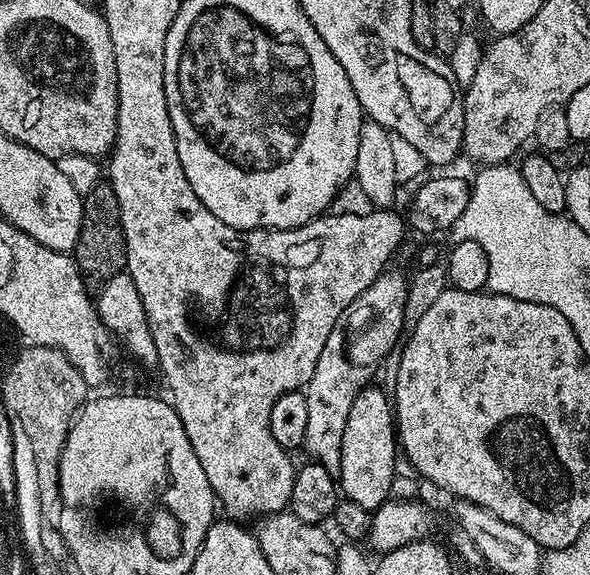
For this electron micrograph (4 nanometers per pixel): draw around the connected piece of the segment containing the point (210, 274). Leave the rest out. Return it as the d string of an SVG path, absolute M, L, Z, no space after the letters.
M114 49L114 63L118 67L118 83L116 84L116 143L111 150L110 158L112 162L106 165L106 177L110 182L114 195L118 195L118 203L120 204L120 218L122 219L122 231L124 232L124 246L126 247L126 272L132 277L134 287L138 287L138 295L142 299L142 307L144 314L148 320L148 330L154 339L154 347L156 348L156 359L158 369L164 372L164 381L168 384L168 389L172 392L170 396L170 404L175 409L178 419L182 419L186 435L190 439L190 447L194 447L194 455L198 455L198 463L202 463L202 471L206 471L206 479L210 483L212 492L222 509L225 509L227 516L232 519L244 519L240 517L256 517L255 519L263 519L269 513L283 513L289 508L288 500L290 499L290 491L294 491L294 479L296 478L297 466L292 465L289 450L280 446L274 439L274 435L270 435L270 407L274 407L274 403L284 393L295 393L303 390L307 386L310 375L314 375L314 366L318 363L318 355L322 353L322 347L326 343L326 335L330 335L330 331L334 327L334 323L338 323L338 315L342 315L344 308L350 303L354 303L354 299L358 299L358 295L362 295L362 291L366 291L366 287L370 287L380 278L380 274L389 268L388 260L396 253L396 248L404 241L404 229L406 230L406 221L403 216L400 217L388 207L376 207L372 213L332 213L316 217L312 221L307 221L305 225L299 225L293 229L235 229L226 223L222 223L222 219L218 219L218 215L214 215L206 207L206 203L202 203L202 199L198 199L198 195L194 195L194 187L190 187L190 179L186 179L186 171L182 171L182 159L178 159L178 143L174 135L174 127L170 123L170 111L166 103L166 87L164 86L164 55L148 55L152 51L118 51Z

